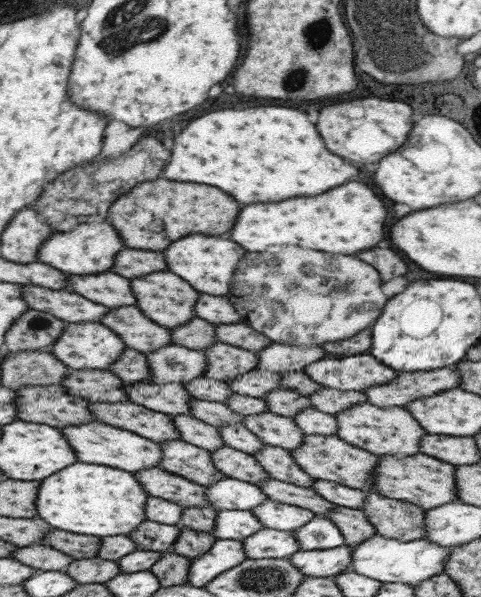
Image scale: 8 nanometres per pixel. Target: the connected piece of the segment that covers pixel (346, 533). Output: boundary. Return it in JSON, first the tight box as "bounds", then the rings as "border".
{"bounds":[320,505,377,546],"border":[[[335,505],[330,513],[320,516],[328,518],[340,530],[343,544],[347,546],[356,545],[377,533],[370,525],[367,515],[358,508],[350,509]]]}

